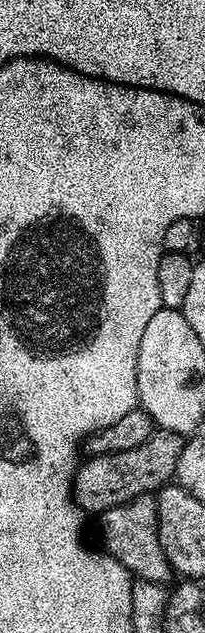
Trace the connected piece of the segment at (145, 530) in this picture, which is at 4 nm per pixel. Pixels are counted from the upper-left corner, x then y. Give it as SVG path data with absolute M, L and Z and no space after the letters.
M156 495L140 496L119 506L111 506L111 510L100 513L99 520L101 536L105 539L104 551L114 556L136 579L163 585L168 585L174 579L173 568L157 537Z

